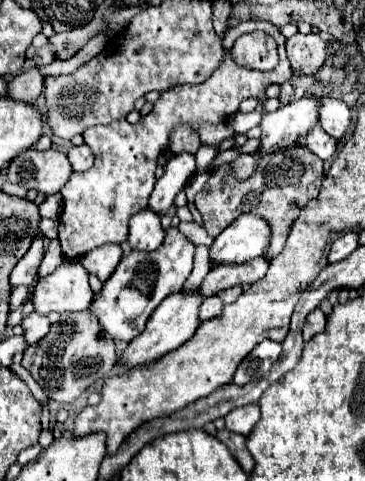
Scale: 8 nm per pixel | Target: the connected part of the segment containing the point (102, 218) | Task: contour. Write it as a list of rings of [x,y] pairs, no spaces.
[[[248,20],[248,22],[240,22],[238,26],[232,26],[224,32],[222,36],[222,48],[230,50],[230,46],[234,44],[234,40],[246,32],[252,30],[264,30],[268,34],[272,34],[272,38],[278,42],[280,48],[280,64],[270,70],[270,72],[258,72],[258,70],[250,70],[250,68],[242,68],[230,60],[222,62],[222,66],[202,84],[178,84],[166,92],[160,94],[158,102],[154,104],[152,112],[144,118],[140,118],[140,122],[136,124],[128,124],[126,120],[122,122],[112,122],[106,126],[94,126],[88,128],[82,136],[84,142],[90,146],[90,150],[94,152],[94,166],[86,172],[74,172],[70,176],[70,180],[66,182],[66,186],[60,190],[62,194],[62,214],[60,214],[60,226],[58,226],[58,240],[62,246],[62,252],[66,258],[70,260],[78,260],[78,256],[88,254],[90,250],[104,246],[104,244],[122,244],[128,238],[128,222],[132,216],[136,216],[140,210],[146,208],[146,200],[150,196],[150,190],[154,188],[156,182],[156,168],[158,168],[158,156],[170,146],[170,134],[180,126],[180,124],[188,124],[192,130],[198,130],[202,124],[220,124],[220,122],[228,122],[236,112],[238,106],[244,98],[256,96],[260,100],[266,100],[264,90],[270,84],[282,84],[286,80],[292,78],[292,66],[286,58],[286,38],[282,36],[280,28],[274,26],[272,22],[264,22],[264,20]]]

